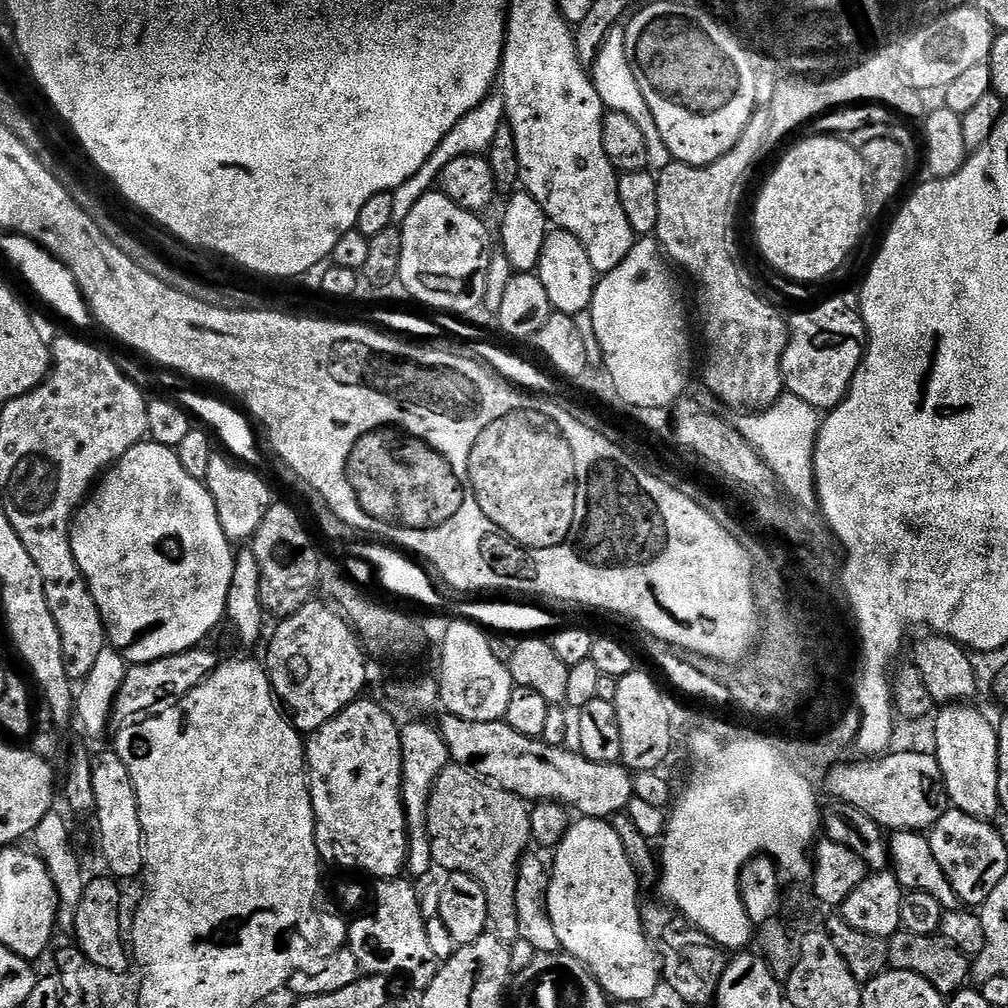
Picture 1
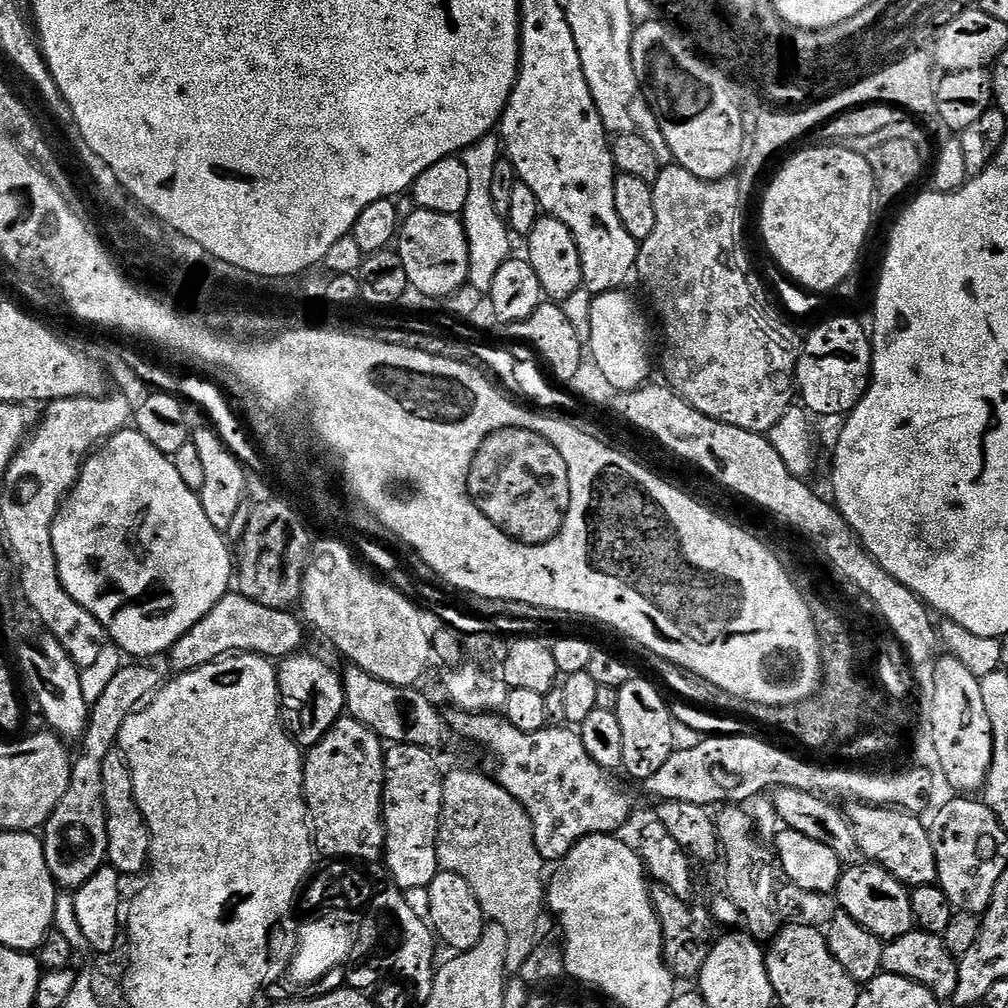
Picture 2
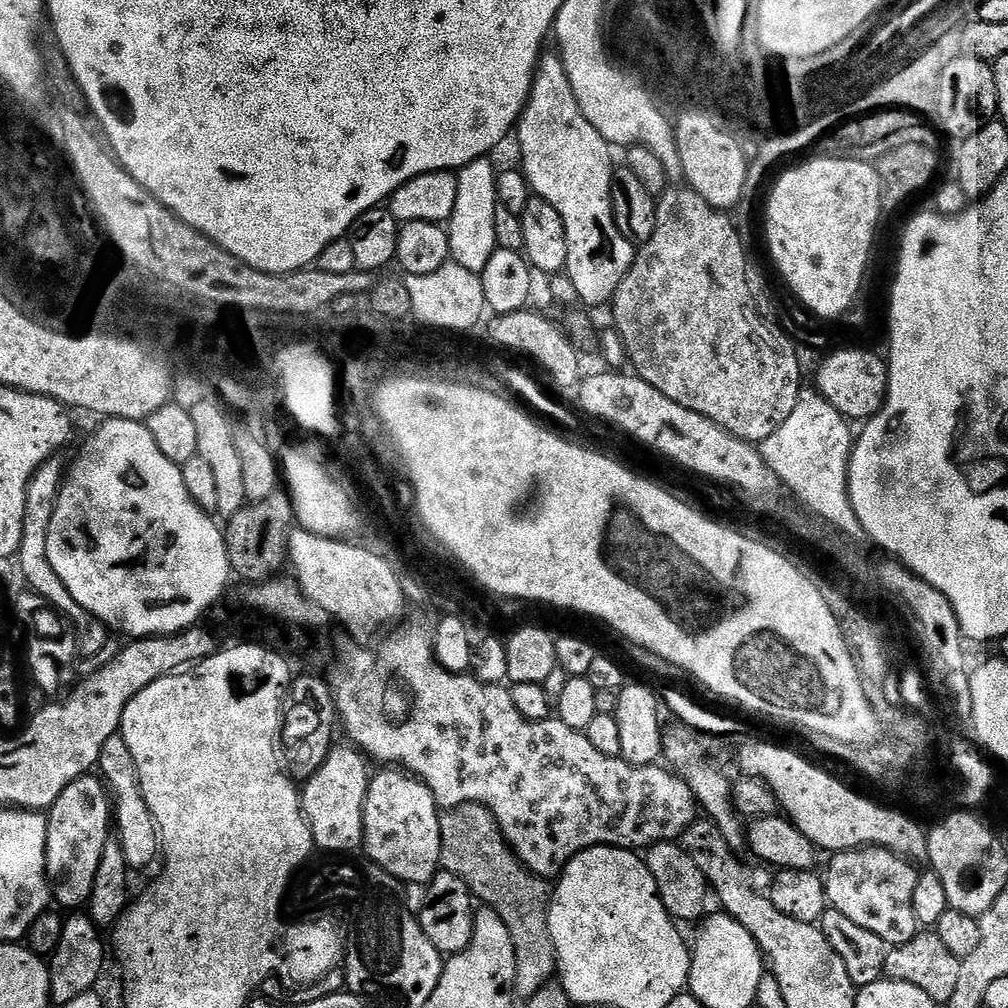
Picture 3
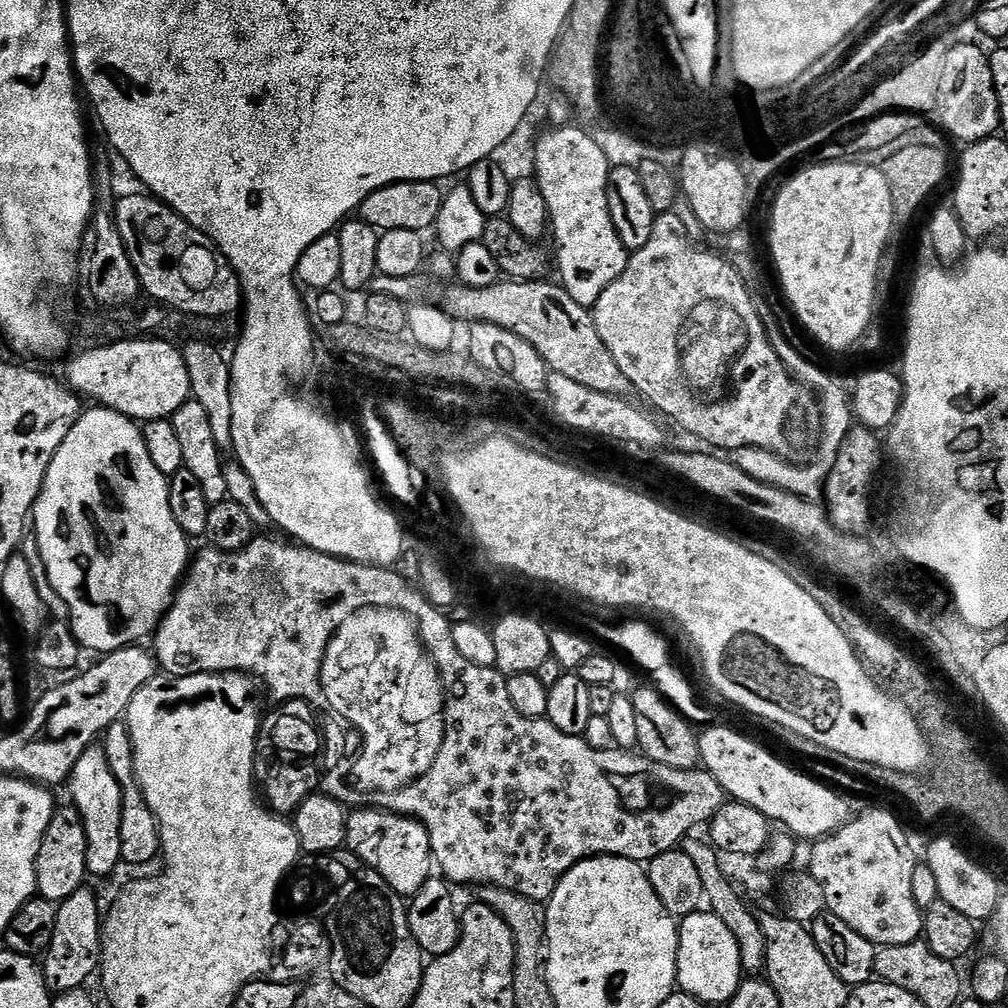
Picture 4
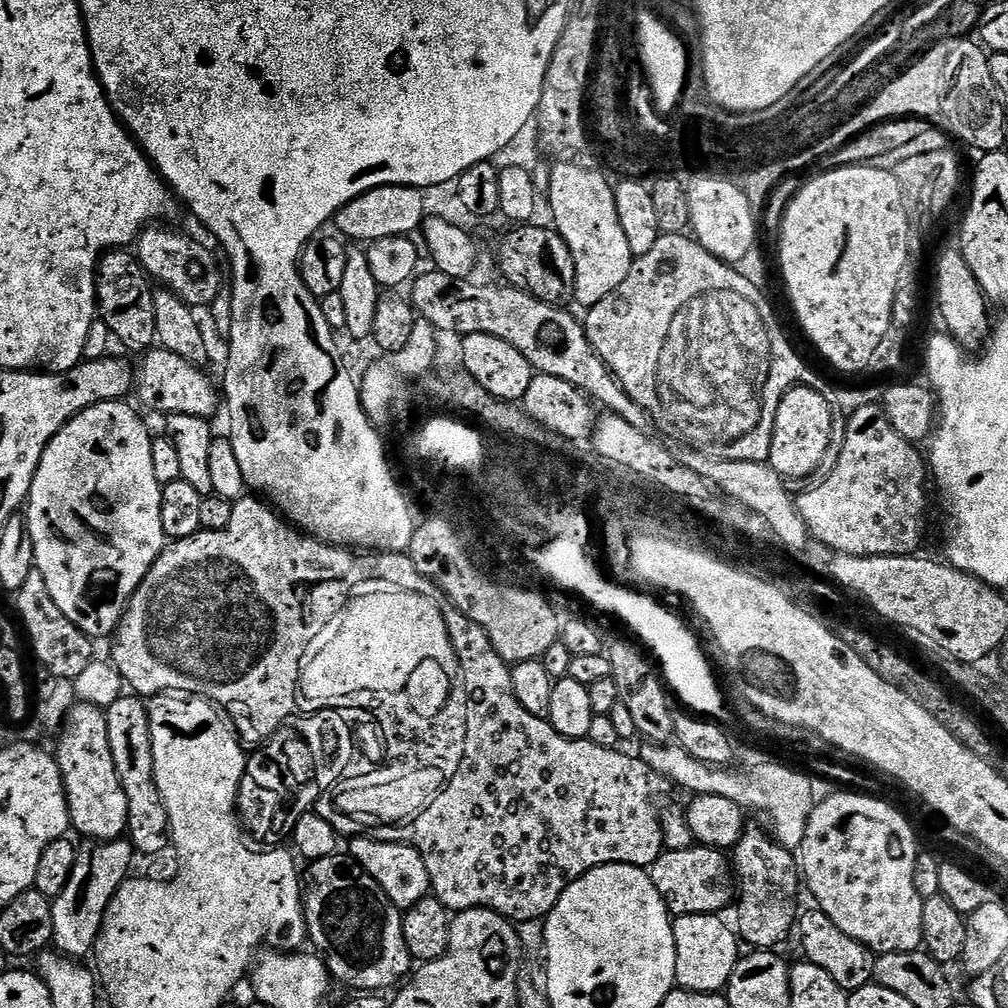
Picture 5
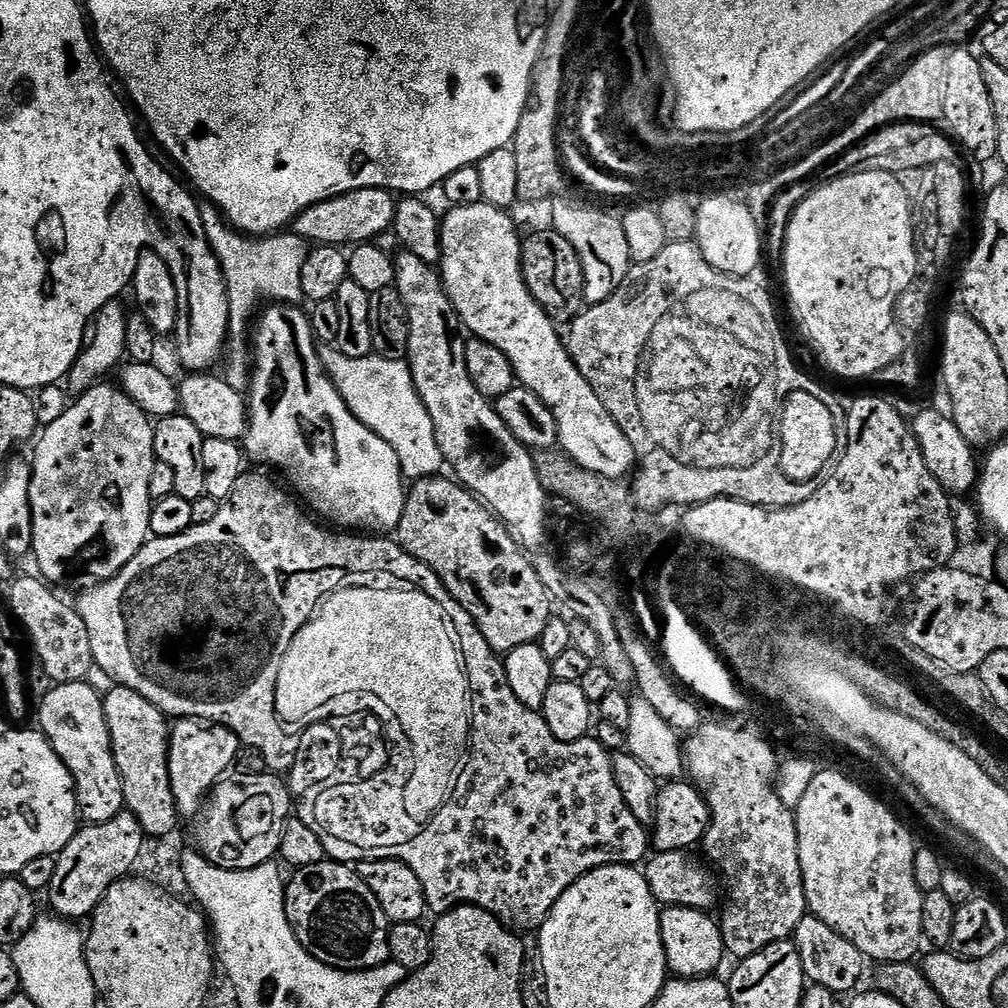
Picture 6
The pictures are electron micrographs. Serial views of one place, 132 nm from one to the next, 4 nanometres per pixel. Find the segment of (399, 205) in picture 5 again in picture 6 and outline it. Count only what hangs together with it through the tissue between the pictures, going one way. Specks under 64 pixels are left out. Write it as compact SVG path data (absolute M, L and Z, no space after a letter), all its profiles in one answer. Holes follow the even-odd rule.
M359 188L344 196L335 196L302 210L290 228L295 235L316 246L355 246L375 241L391 229L397 197L386 188Z

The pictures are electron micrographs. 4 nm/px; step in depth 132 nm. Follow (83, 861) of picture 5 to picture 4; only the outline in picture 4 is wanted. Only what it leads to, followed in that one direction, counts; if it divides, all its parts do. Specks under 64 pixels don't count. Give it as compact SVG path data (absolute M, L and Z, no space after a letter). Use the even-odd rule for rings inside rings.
M91 887L79 888L70 898L59 901L58 926L54 926L54 942L42 957L44 981L53 994L83 989L100 970L100 934L102 931L102 904L96 901Z

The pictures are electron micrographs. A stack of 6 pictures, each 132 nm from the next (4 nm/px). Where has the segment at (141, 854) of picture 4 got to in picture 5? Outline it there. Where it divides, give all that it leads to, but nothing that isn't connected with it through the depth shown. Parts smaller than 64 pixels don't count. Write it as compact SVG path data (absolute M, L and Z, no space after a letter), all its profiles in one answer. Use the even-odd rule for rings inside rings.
M123 694L106 709L104 717L106 718L106 734L110 734L110 754L114 754L114 766L118 770L118 782L122 782L122 790L126 790L126 806L128 807L127 839L131 840L133 849L135 849L139 855L141 852L144 856L156 856L164 847L166 849L169 847L170 825L168 823L168 815L166 814L166 806L162 802L162 798L158 794L158 786L154 782L154 756L152 754L152 747L150 746L150 726L148 725L148 710L145 701L135 694Z

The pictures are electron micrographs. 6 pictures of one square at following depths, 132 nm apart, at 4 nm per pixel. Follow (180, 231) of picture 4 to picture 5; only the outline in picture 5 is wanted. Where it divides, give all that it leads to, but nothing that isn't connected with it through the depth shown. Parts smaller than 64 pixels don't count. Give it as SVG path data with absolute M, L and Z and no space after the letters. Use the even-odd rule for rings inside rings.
M149 226L140 233L134 244L134 256L146 277L151 278L161 289L173 292L184 304L193 309L210 306L222 295L220 270L208 248L180 232L163 232L163 227Z

